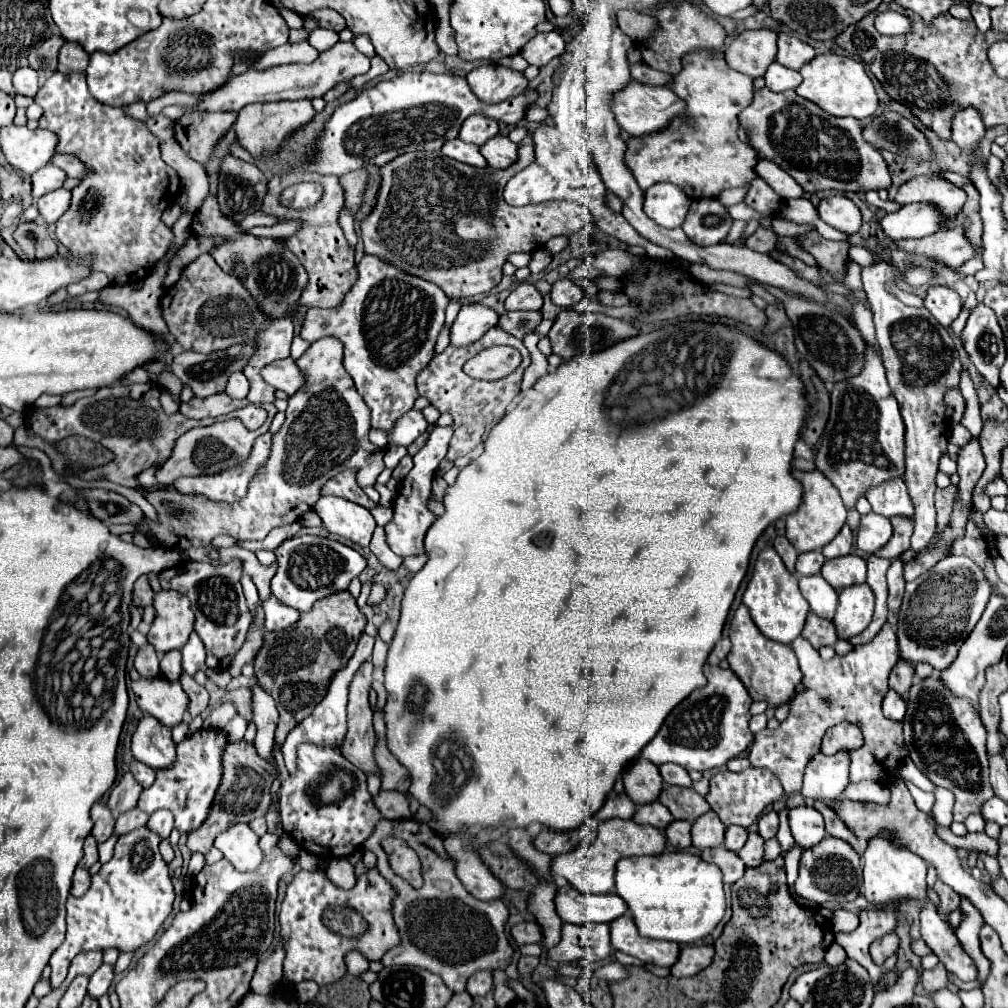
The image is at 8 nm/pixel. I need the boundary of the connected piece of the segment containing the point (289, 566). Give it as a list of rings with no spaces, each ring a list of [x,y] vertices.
[[[296,536],[284,540],[274,554],[278,560],[278,570],[272,578],[272,594],[284,606],[296,608],[300,612],[308,612],[320,598],[348,590],[350,582],[366,568],[366,560],[356,550],[320,536]]]

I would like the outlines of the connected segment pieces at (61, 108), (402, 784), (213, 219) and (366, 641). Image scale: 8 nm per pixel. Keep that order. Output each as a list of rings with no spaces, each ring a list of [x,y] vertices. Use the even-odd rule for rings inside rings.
[[[54,72],[38,90],[36,104],[44,110],[40,128],[52,130],[58,136],[56,152],[78,156],[78,160],[90,170],[90,174],[80,178],[78,186],[74,186],[70,210],[66,210],[56,222],[54,238],[74,258],[92,256],[92,272],[104,272],[112,284],[126,284],[126,278],[146,278],[174,240],[172,230],[160,220],[160,216],[180,196],[178,172],[162,160],[158,138],[154,138],[146,122],[126,116],[122,108],[96,102],[86,88],[84,72]],[[170,182],[176,182],[176,192],[170,190]]]
[[[378,710],[374,713],[373,726],[377,736],[374,757],[381,772],[381,782],[383,790],[408,791],[410,786],[409,773],[390,753],[386,746],[386,724],[384,721],[384,711]]]
[[[208,194],[204,198],[194,220],[198,220],[196,228],[192,230],[192,234],[196,238],[206,238],[206,236],[224,238],[222,244],[212,248],[210,256],[228,274],[234,274],[236,264],[242,262],[246,276],[240,278],[240,282],[242,282],[242,286],[246,286],[248,294],[252,298],[256,298],[258,308],[266,310],[268,318],[286,318],[286,316],[294,318],[296,316],[294,306],[298,306],[298,298],[302,296],[302,290],[306,288],[308,274],[306,274],[304,266],[300,264],[300,260],[290,250],[286,250],[286,246],[282,246],[280,238],[254,238],[254,236],[250,236],[246,230],[240,228],[240,224],[232,222],[230,218],[226,218],[220,212],[216,194]]]
[[[362,634],[358,640],[357,648],[354,656],[350,658],[348,666],[344,666],[342,670],[338,670],[338,674],[334,674],[334,682],[330,682],[328,686],[328,694],[322,698],[322,702],[312,710],[312,714],[308,718],[304,718],[286,738],[286,742],[282,744],[282,754],[286,760],[286,768],[290,774],[294,774],[296,770],[296,748],[302,742],[310,742],[310,744],[320,744],[320,746],[332,746],[338,748],[346,736],[346,700],[348,700],[348,686],[354,678],[354,674],[358,672],[358,668],[370,660],[372,656],[372,646],[374,646],[374,638],[368,634]]]

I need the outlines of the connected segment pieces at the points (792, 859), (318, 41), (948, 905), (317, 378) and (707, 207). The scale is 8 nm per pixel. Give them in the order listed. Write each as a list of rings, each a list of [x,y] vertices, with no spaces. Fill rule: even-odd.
[[[794,846],[786,854],[786,874],[788,874],[788,884],[790,886],[794,886],[796,876],[798,876],[798,860],[800,860],[800,854],[802,854],[802,848],[800,846]]]
[[[316,28],[316,30],[312,30],[308,42],[310,42],[318,52],[324,52],[324,50],[330,50],[330,48],[338,42],[338,34],[336,34],[334,30]]]
[[[939,878],[935,883],[934,889],[940,901],[937,907],[938,914],[941,919],[945,921],[947,926],[950,929],[953,929],[948,922],[947,916],[950,912],[959,907],[960,897],[952,890],[952,888],[950,888],[948,885],[945,885]]]
[[[320,338],[306,350],[306,354],[300,360],[296,360],[300,370],[306,374],[306,384],[294,396],[288,398],[286,422],[280,428],[280,432],[274,434],[270,460],[264,466],[264,470],[252,480],[246,498],[242,498],[240,502],[234,502],[234,504],[224,504],[224,502],[212,502],[202,496],[182,496],[176,488],[154,488],[150,492],[144,492],[146,500],[158,510],[158,518],[160,518],[160,524],[150,522],[148,518],[142,520],[142,524],[150,524],[150,528],[152,528],[148,538],[152,536],[154,542],[158,542],[160,546],[174,548],[174,550],[186,550],[190,546],[206,546],[220,534],[232,536],[236,540],[264,540],[272,528],[292,524],[292,522],[300,520],[300,516],[304,512],[312,510],[314,502],[318,502],[318,498],[320,498],[322,486],[336,474],[340,474],[344,470],[356,470],[356,480],[358,480],[360,488],[376,484],[378,474],[384,470],[384,460],[382,460],[384,450],[374,446],[368,438],[370,408],[366,406],[362,396],[356,392],[354,380],[350,378],[350,374],[346,372],[344,364],[342,364],[342,356],[344,356],[344,350],[342,350],[342,342],[338,338]],[[160,502],[170,502],[178,510],[186,510],[186,514],[170,514],[166,510],[160,510]],[[176,536],[186,536],[190,540],[172,542],[172,540],[176,540]]]
[[[716,198],[694,200],[682,224],[686,236],[698,246],[712,246],[726,238],[732,226],[728,210]]]

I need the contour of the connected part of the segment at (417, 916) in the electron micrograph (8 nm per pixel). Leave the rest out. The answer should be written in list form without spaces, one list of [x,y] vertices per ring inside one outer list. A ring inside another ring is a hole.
[[[382,820],[376,826],[374,834],[364,842],[364,848],[376,852],[380,874],[398,890],[398,898],[394,900],[394,920],[396,920],[396,926],[398,926],[400,936],[402,936],[402,946],[392,948],[384,954],[384,958],[382,958],[384,966],[418,966],[418,968],[430,970],[430,972],[438,974],[444,980],[444,984],[454,992],[464,992],[466,980],[478,970],[492,970],[492,968],[504,970],[506,968],[506,964],[512,956],[512,948],[504,936],[504,926],[508,920],[508,908],[504,906],[502,900],[484,902],[484,900],[478,900],[470,892],[464,890],[462,882],[454,874],[454,860],[444,850],[442,838],[438,834],[434,834],[434,830],[430,830],[430,826],[416,822],[416,820],[396,820],[396,822],[394,820],[386,820],[386,822]],[[386,836],[402,838],[418,854],[420,864],[422,864],[422,874],[424,874],[424,886],[420,890],[414,890],[388,864],[388,854],[382,848],[382,838],[386,838]]]

